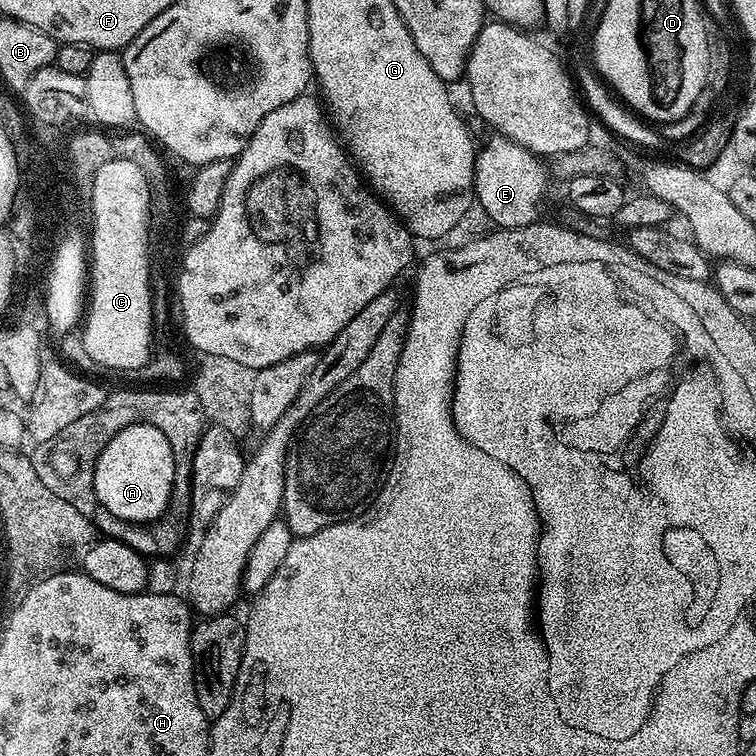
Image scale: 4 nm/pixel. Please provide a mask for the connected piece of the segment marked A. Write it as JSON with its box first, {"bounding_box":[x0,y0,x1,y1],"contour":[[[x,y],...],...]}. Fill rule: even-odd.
{"bounding_box":[93,425,174,525],"contour":[[[128,425],[110,439],[97,458],[93,490],[97,505],[132,523],[149,525],[163,516],[174,486],[174,455],[165,435],[154,426]]]}

